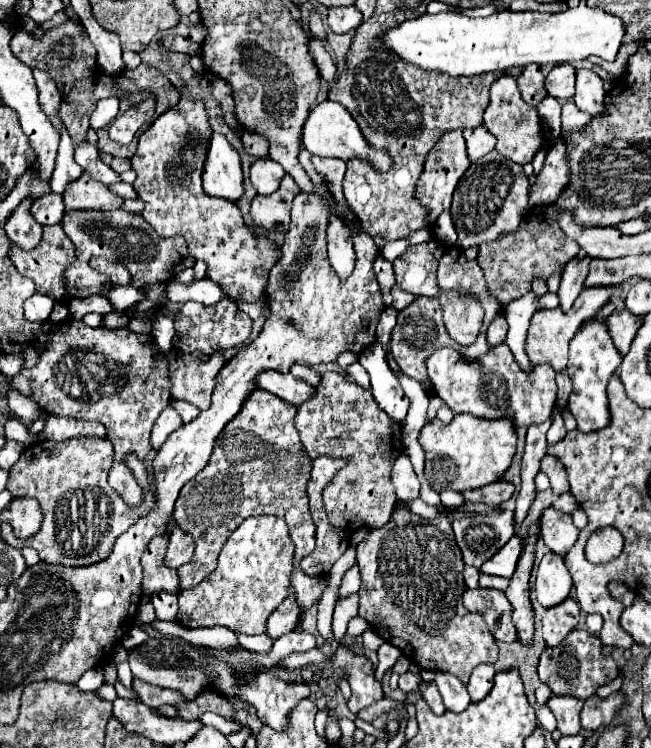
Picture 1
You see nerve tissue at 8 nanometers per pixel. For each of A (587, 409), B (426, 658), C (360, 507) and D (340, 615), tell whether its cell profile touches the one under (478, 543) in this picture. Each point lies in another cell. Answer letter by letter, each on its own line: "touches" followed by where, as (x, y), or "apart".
A: apart
B: touches (456, 542)
C: apart
D: apart

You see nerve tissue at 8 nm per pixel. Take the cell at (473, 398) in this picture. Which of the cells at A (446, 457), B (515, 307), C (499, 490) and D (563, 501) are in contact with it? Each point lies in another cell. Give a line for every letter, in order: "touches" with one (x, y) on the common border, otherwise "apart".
A: touches (487, 418)
B: touches (517, 361)
C: apart
D: apart

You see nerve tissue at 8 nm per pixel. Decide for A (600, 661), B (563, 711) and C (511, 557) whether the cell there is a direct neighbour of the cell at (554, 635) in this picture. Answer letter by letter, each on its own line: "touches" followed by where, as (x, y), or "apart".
A: touches (561, 641)
B: apart
C: apart

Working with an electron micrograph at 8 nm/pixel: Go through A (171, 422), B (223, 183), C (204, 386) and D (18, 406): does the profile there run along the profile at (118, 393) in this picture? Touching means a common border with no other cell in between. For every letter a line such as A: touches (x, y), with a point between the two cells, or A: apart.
A: touches (153, 427)
B: apart
C: touches (168, 387)
D: touches (28, 397)

